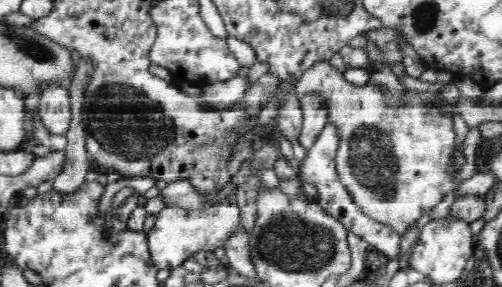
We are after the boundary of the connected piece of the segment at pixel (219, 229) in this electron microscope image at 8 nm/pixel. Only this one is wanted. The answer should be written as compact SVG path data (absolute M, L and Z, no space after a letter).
M231 196L203 210L164 207L156 214L156 222L151 231L146 233L152 264L158 269L170 271L183 266L183 263L197 251L212 252L224 247L223 243L241 225L241 211L235 198Z

